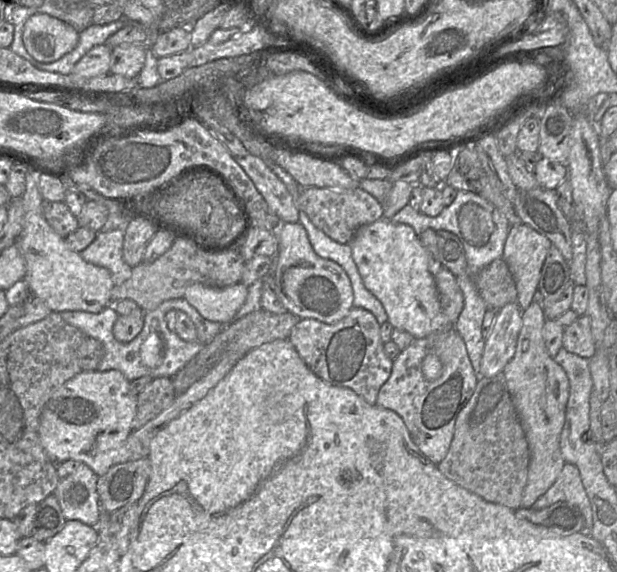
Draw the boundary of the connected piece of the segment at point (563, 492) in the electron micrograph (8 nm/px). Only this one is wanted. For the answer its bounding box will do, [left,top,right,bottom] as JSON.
[530,462,592,535]

